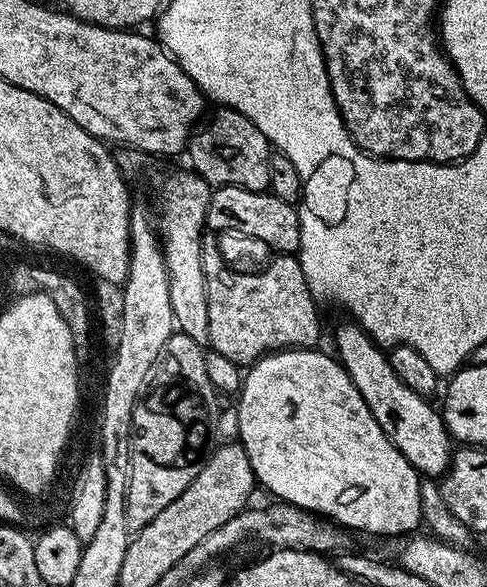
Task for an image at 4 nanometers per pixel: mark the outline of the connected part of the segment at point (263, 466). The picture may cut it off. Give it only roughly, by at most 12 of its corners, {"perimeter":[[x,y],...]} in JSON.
{"perimeter":[[264,355],[235,404],[257,484],[368,535],[421,476],[347,369]]}

